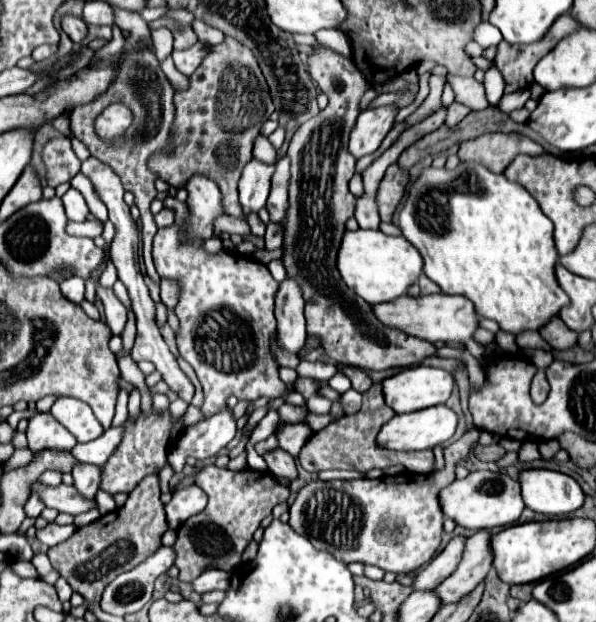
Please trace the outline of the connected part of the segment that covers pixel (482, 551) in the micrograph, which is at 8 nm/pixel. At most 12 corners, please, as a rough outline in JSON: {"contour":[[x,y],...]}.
{"contour":[[489,532],[465,540],[457,570],[435,590],[441,606],[459,602],[491,570]]}

